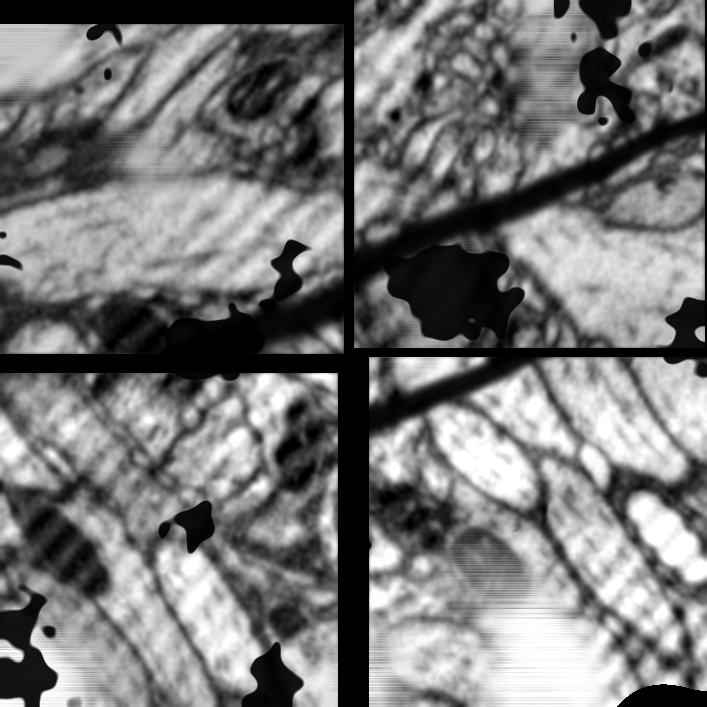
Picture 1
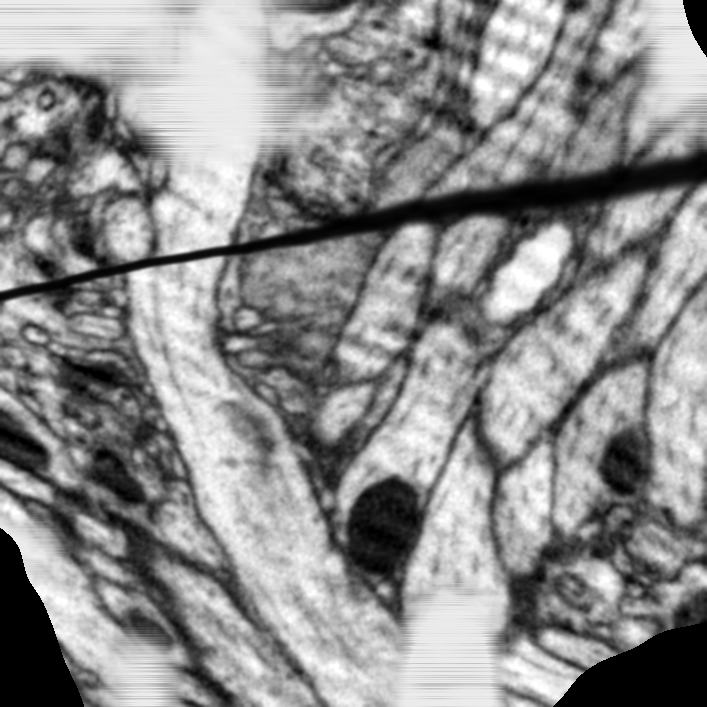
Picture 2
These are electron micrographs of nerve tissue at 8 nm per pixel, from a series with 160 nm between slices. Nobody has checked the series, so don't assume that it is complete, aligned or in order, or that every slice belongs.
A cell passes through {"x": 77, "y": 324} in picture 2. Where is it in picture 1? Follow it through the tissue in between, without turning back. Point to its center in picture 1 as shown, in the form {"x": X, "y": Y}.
{"x": 439, "y": 165}

